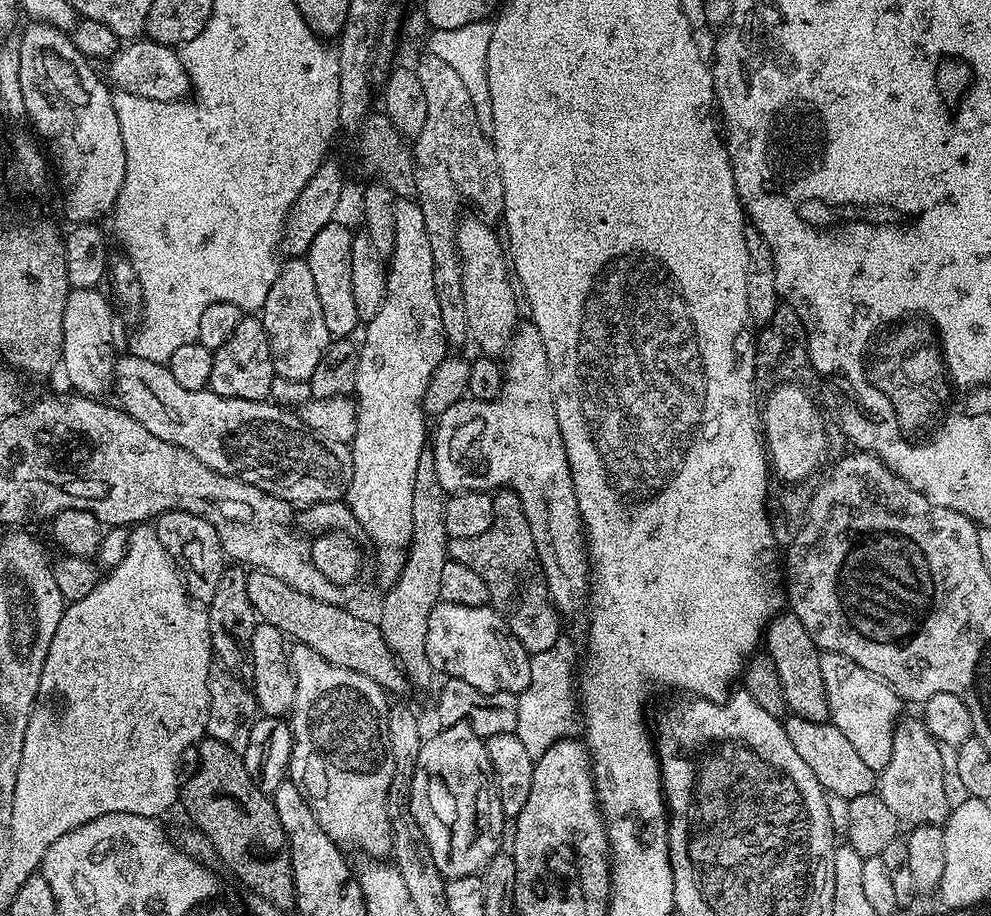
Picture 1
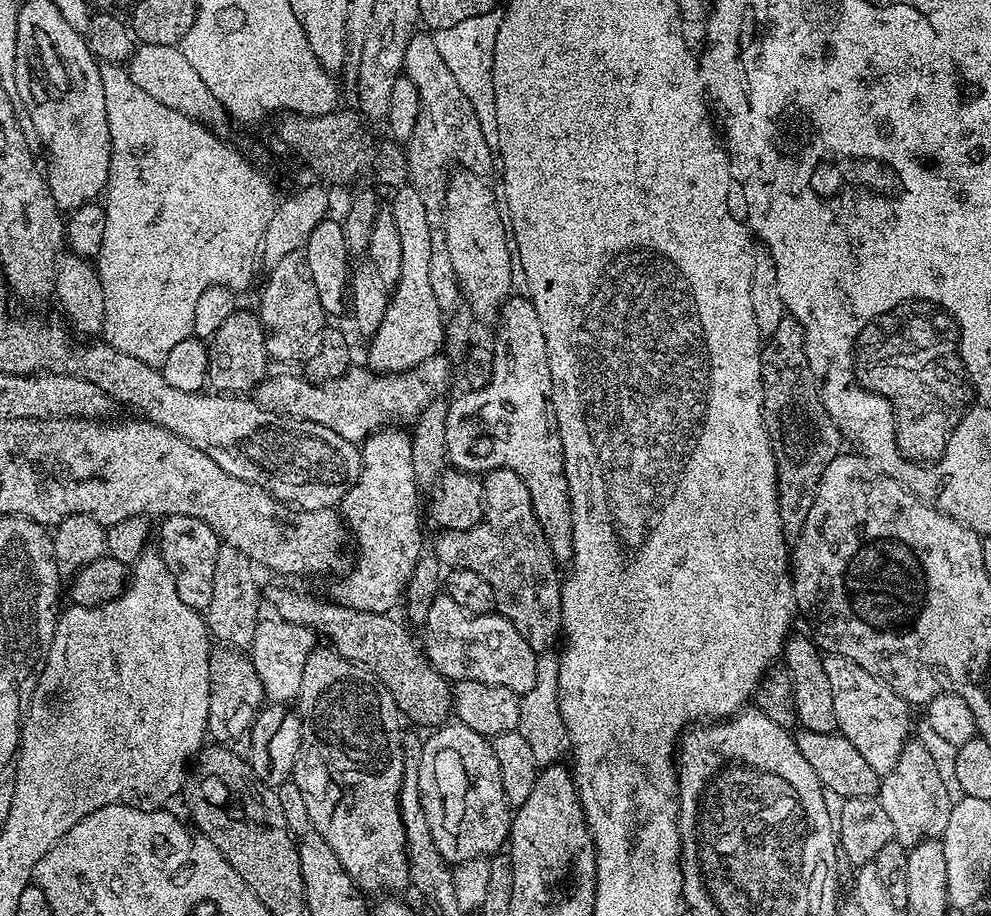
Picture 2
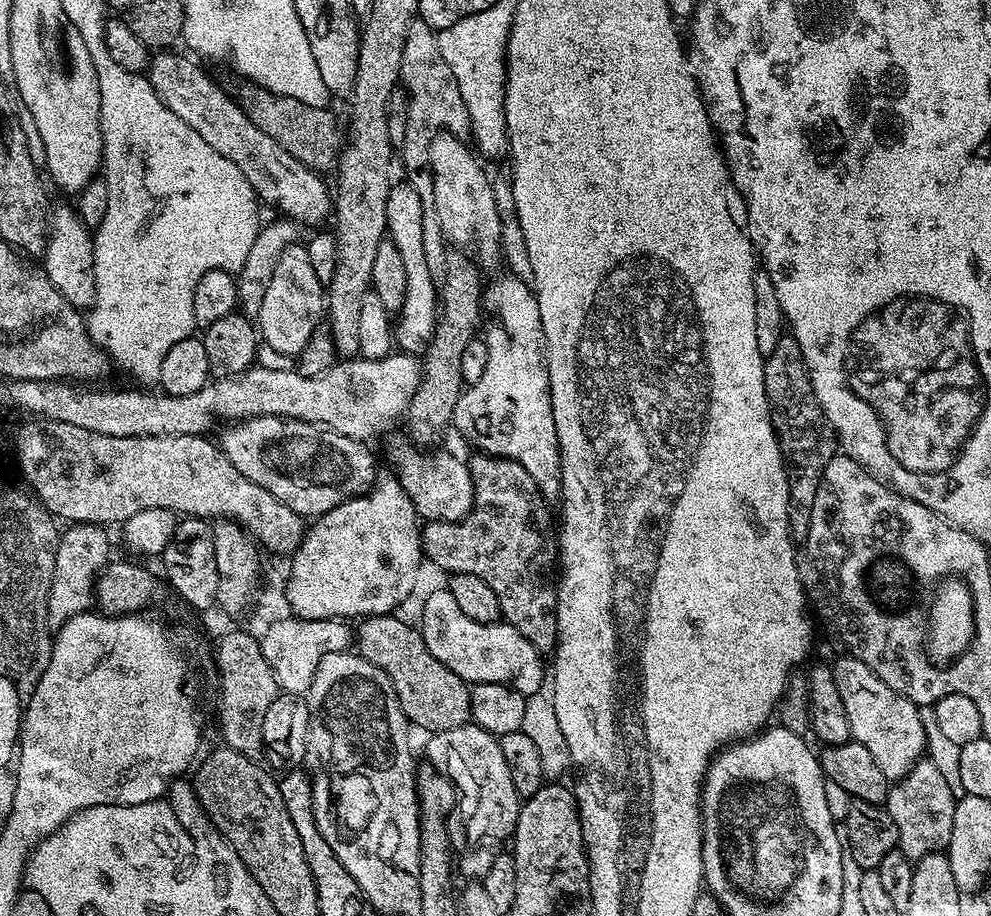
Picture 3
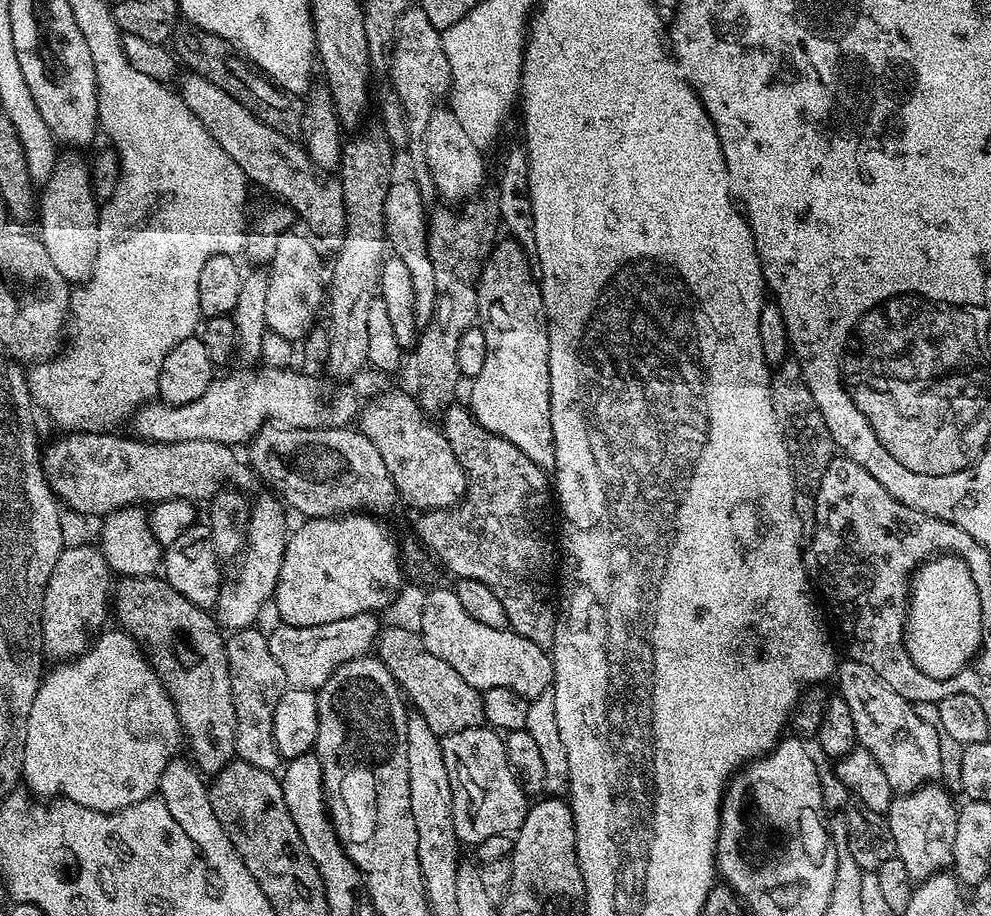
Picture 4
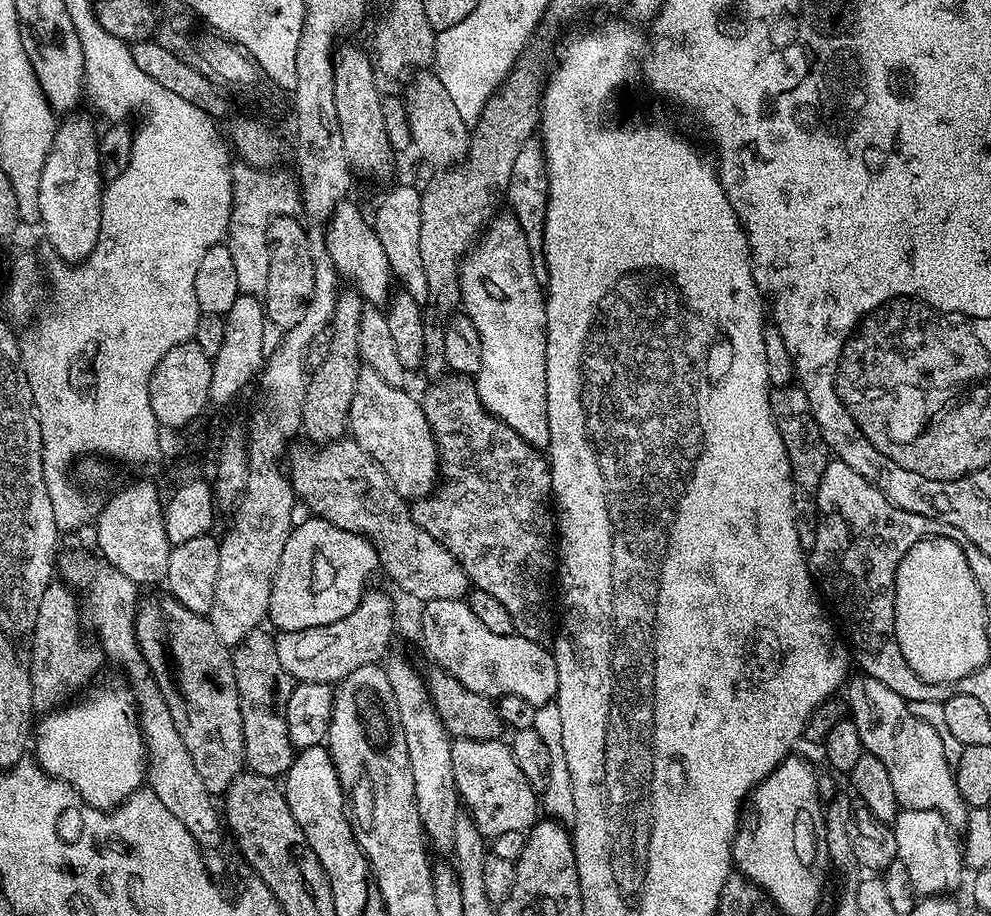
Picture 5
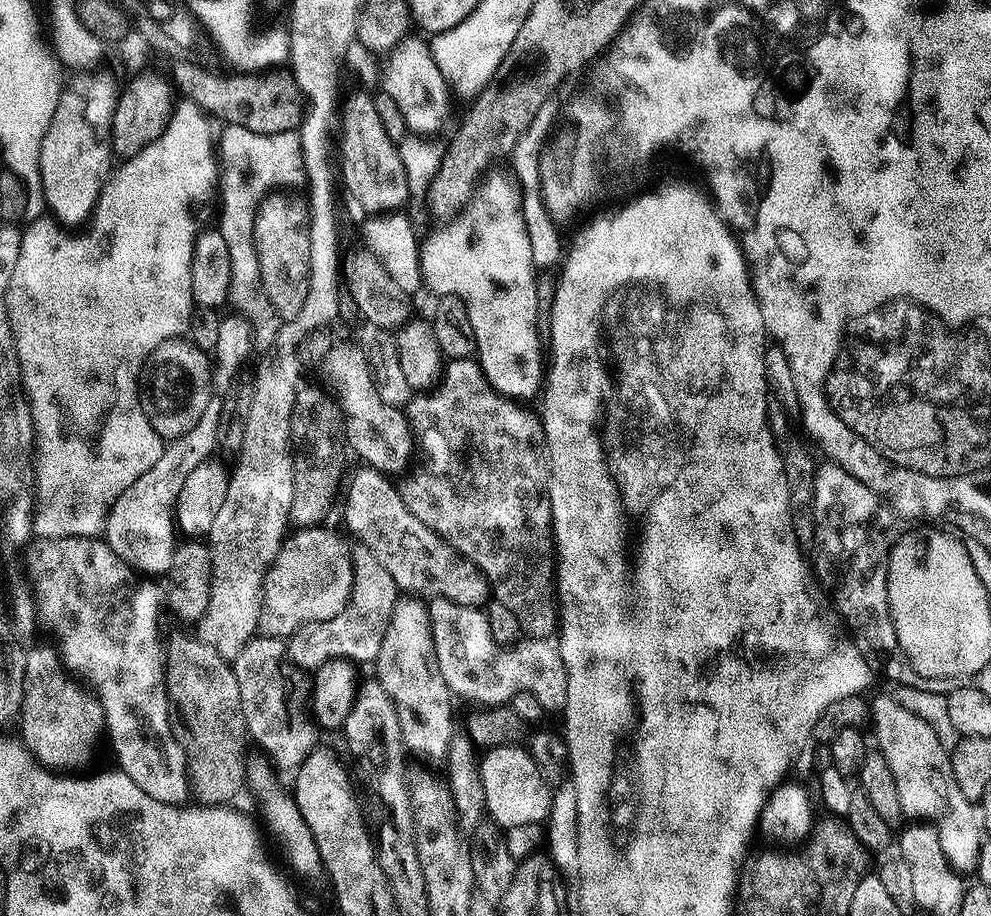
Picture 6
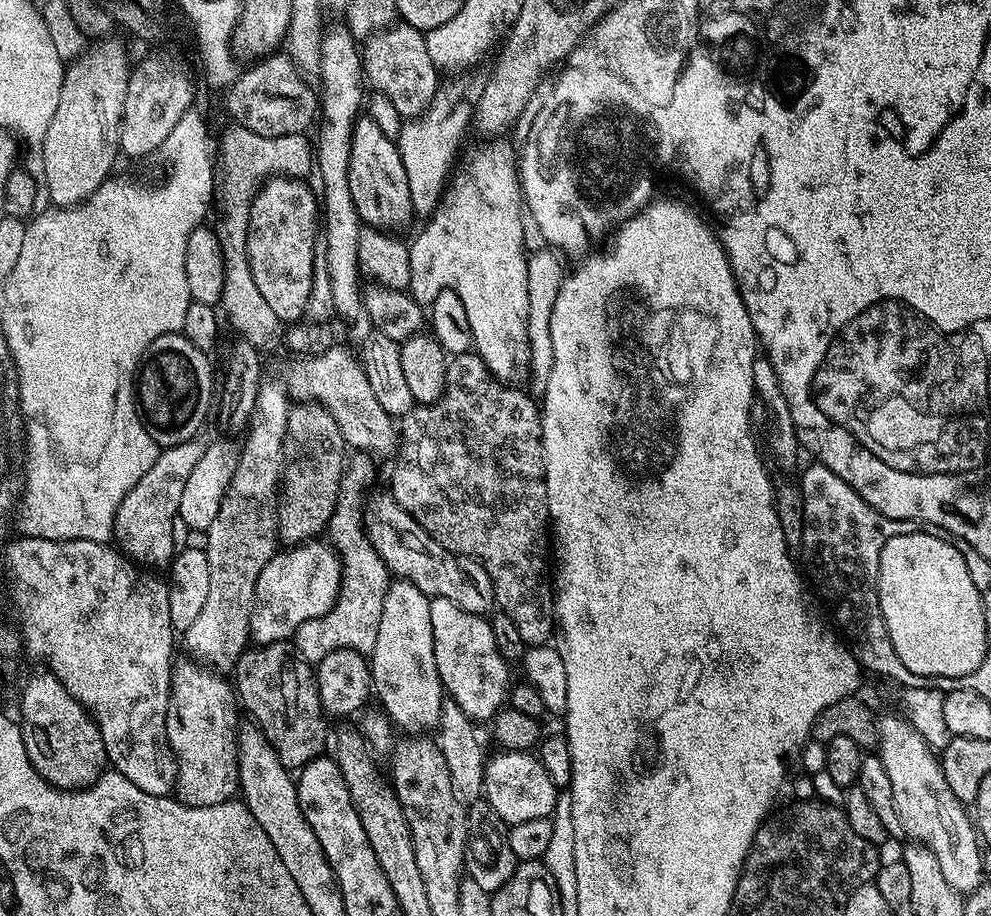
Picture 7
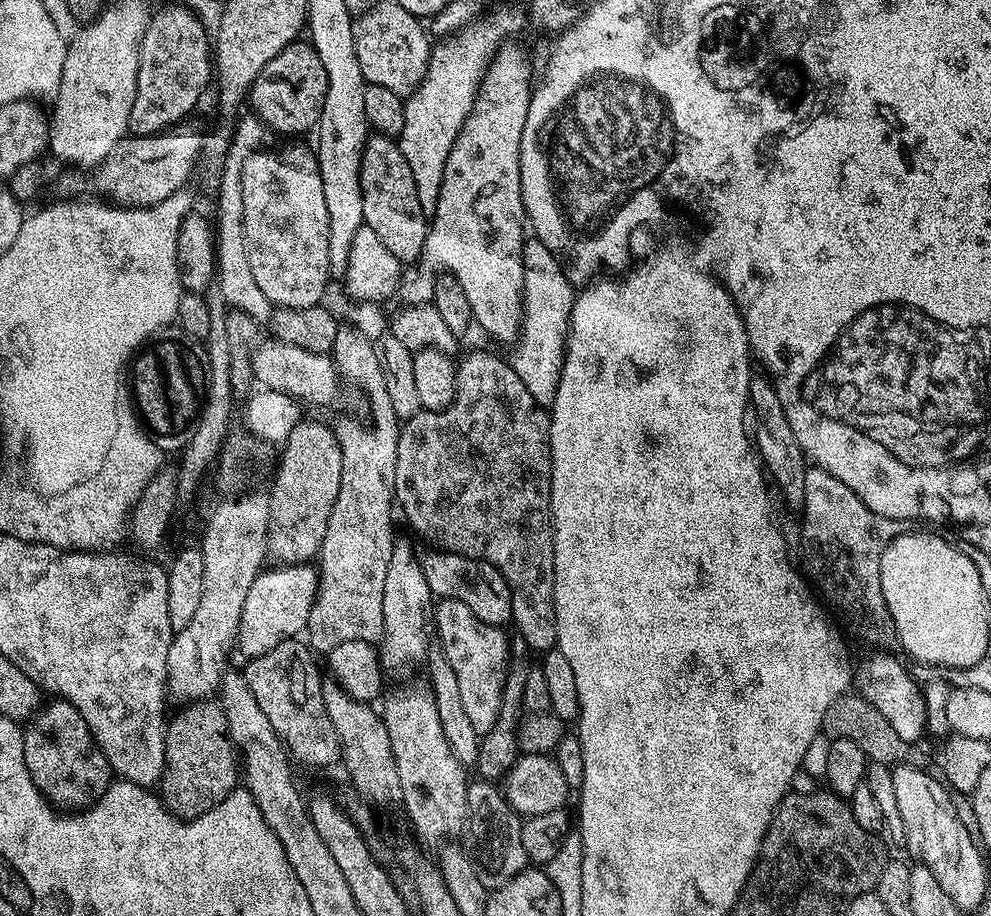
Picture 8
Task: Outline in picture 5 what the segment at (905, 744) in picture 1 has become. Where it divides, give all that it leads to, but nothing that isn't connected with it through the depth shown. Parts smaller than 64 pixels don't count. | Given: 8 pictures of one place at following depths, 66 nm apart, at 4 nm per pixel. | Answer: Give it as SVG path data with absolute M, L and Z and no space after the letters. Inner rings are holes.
M906 808L891 825L897 839L896 859L906 865L910 882L920 894L948 894L966 872L964 853L957 833L935 808Z

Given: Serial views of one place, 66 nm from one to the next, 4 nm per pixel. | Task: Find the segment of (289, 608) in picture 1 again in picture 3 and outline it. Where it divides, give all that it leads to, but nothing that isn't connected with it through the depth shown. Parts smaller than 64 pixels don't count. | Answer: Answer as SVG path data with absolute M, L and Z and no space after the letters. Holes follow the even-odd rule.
M399 615L369 616L354 628L354 648L364 659L382 670L394 686L394 694L404 711L409 725L425 728L435 734L460 728L472 719L468 681L458 678L454 670L442 666L426 646L419 627L399 620Z

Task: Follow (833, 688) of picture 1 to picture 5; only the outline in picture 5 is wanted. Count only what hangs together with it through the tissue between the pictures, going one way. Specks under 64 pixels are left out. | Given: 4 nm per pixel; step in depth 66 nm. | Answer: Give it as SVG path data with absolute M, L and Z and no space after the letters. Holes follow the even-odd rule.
M853 675L847 681L847 692L850 718L858 726L858 738L862 738L864 751L874 754L886 766L901 809L935 808L953 830L963 829L969 807L956 785L954 767L946 762L936 726L915 717L907 700L873 676Z

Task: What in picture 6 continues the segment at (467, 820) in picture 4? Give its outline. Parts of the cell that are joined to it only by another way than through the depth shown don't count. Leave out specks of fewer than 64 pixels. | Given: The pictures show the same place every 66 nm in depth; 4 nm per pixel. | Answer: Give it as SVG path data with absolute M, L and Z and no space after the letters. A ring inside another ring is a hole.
M501 746L489 748L478 760L478 777L484 795L484 807L491 823L507 830L510 827L543 821L552 805L549 785L541 776L532 757L523 747Z

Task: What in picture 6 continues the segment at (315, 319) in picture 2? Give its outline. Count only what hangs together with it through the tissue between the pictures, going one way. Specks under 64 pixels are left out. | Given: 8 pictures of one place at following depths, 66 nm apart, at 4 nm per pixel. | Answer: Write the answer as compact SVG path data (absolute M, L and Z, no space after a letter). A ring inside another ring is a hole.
M269 194L260 201L254 230L258 250L262 286L266 290L267 307L280 315L281 321L294 319L302 310L310 286L309 205L296 194Z

